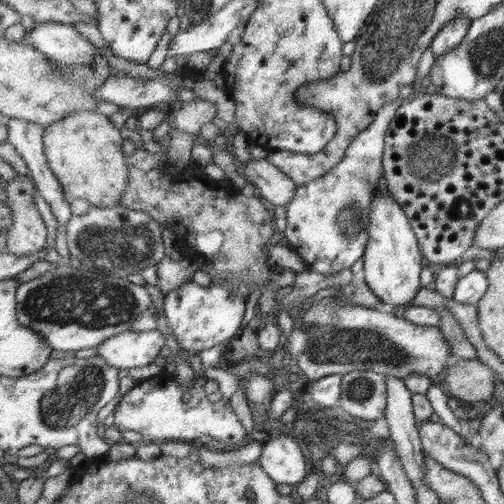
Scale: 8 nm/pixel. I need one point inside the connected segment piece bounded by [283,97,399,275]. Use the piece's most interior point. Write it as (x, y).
(326, 218)

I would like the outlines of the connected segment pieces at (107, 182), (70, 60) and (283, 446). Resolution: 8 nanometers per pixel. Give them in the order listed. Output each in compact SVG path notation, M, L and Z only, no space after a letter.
M78 111L49 125L44 133L45 155L49 159L51 170L58 175L67 194L72 198L87 200L92 206L99 208L117 206L130 185L130 167L128 158L123 154L123 136L111 119L99 111Z
M36 22L25 40L31 47L45 53L55 64L85 64L93 68L95 51L99 51L74 26L57 22Z
M275 432L268 441L262 443L256 461L260 469L276 484L294 486L301 482L310 470L305 451L287 432Z

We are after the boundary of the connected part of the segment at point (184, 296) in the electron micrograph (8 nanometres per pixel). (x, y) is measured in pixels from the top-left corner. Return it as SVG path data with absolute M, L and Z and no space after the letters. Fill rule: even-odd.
M189 281L165 295L164 310L167 326L172 330L179 347L185 351L201 351L235 336L235 330L239 328L243 318L245 305L244 300L225 287L209 285L203 288Z

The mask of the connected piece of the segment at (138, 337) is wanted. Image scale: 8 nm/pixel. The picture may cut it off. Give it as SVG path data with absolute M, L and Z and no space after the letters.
M158 329L128 330L102 342L96 348L98 352L96 356L104 358L111 366L119 369L139 368L139 366L147 366L153 362L157 363L163 348L167 348L165 344L167 342Z

